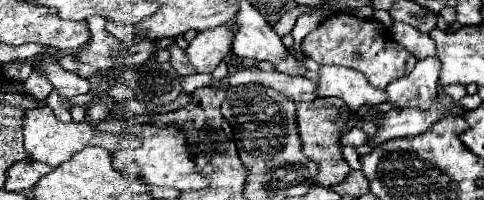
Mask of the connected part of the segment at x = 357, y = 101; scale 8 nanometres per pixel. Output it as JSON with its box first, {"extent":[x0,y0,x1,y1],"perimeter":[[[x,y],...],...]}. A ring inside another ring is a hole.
{"extent":[319,65,385,111],"perimeter":[[[323,65],[319,71],[319,97],[339,97],[343,99],[351,111],[359,111],[367,105],[379,105],[385,103],[385,91],[375,89],[369,85],[365,75],[361,75],[355,69],[349,67],[337,67],[337,65]]]}

